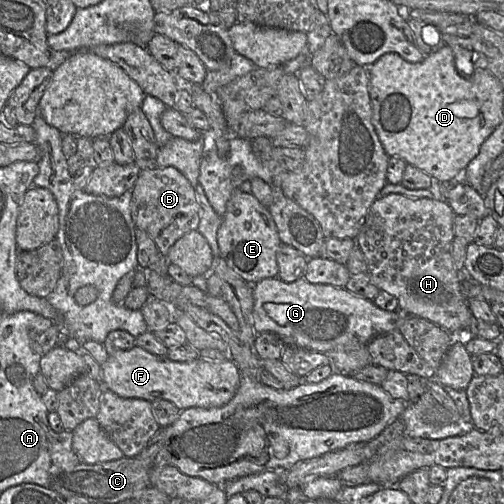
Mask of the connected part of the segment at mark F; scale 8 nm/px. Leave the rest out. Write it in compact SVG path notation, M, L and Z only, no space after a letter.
M134 346L109 355L101 365L101 384L122 398L138 398L150 402L164 399L171 401L180 411L191 408L217 408L226 405L235 395L240 384L241 372L237 364L227 358L223 361L209 361L196 358L176 362L167 356L149 353Z

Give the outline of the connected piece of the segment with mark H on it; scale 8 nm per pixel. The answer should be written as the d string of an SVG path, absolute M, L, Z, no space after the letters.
M389 194L373 202L355 241L365 257L372 284L398 300L398 311L403 315L428 320L452 334L455 339L466 339L475 336L475 320L462 290L462 275L455 269L451 255L455 238L454 217L450 205L442 198L411 199L400 194Z

